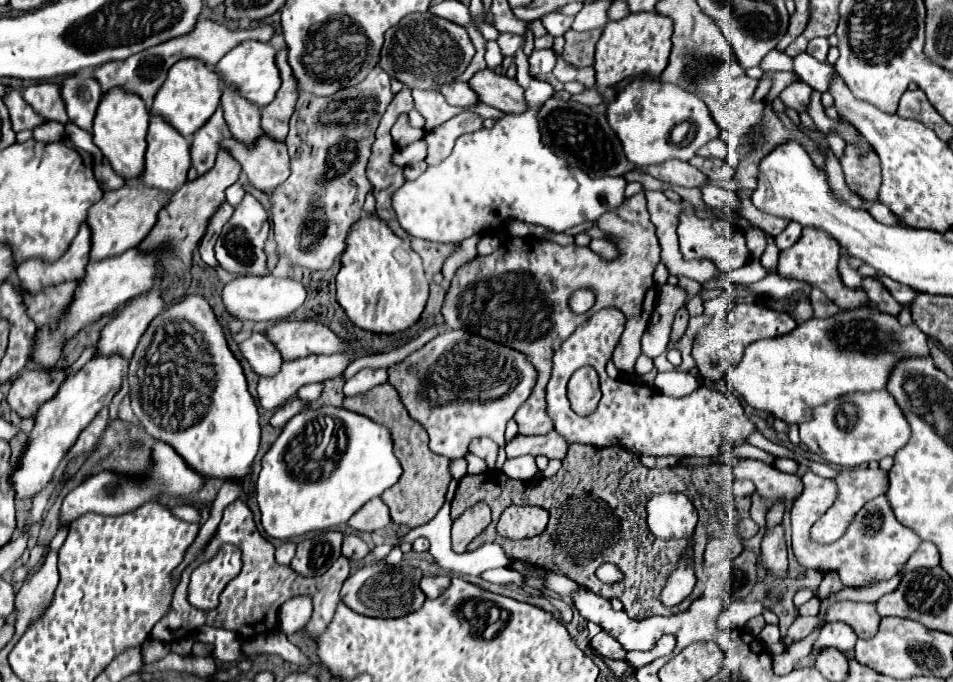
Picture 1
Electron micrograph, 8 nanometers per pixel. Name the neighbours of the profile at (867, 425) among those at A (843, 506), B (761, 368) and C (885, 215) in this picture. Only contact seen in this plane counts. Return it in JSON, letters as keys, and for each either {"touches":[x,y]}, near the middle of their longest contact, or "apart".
{"A":{"touches":[853,468]},"B":{"touches":[837,397]},"C":"apart"}

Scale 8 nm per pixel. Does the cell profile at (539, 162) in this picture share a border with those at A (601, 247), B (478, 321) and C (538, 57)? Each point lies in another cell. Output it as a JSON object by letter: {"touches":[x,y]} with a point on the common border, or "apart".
{"A":"apart","B":{"touches":[609,210]},"C":{"touches":[528,68]}}

